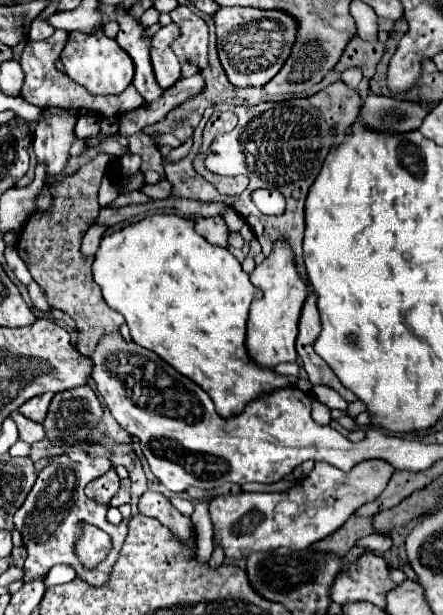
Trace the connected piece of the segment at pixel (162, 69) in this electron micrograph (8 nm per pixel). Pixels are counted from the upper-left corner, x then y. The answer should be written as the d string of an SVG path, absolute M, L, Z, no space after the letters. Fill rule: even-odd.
M170 23L166 27L160 27L158 33L152 37L150 61L156 81L162 89L172 87L180 79L180 63L170 49L170 41L176 39L176 33L180 33L180 29L176 29L176 25Z

